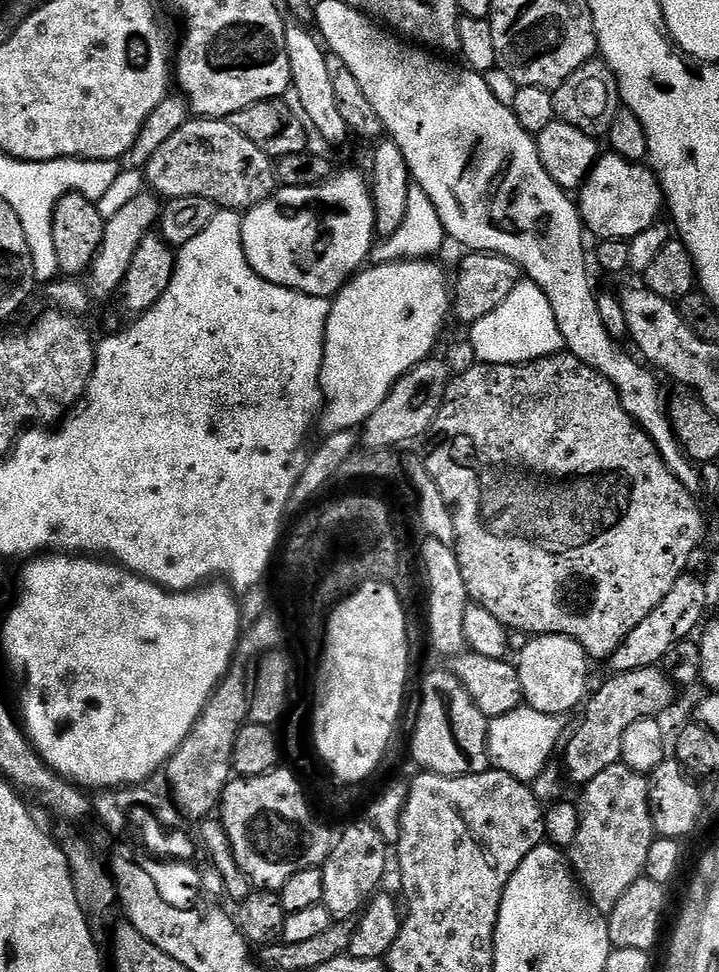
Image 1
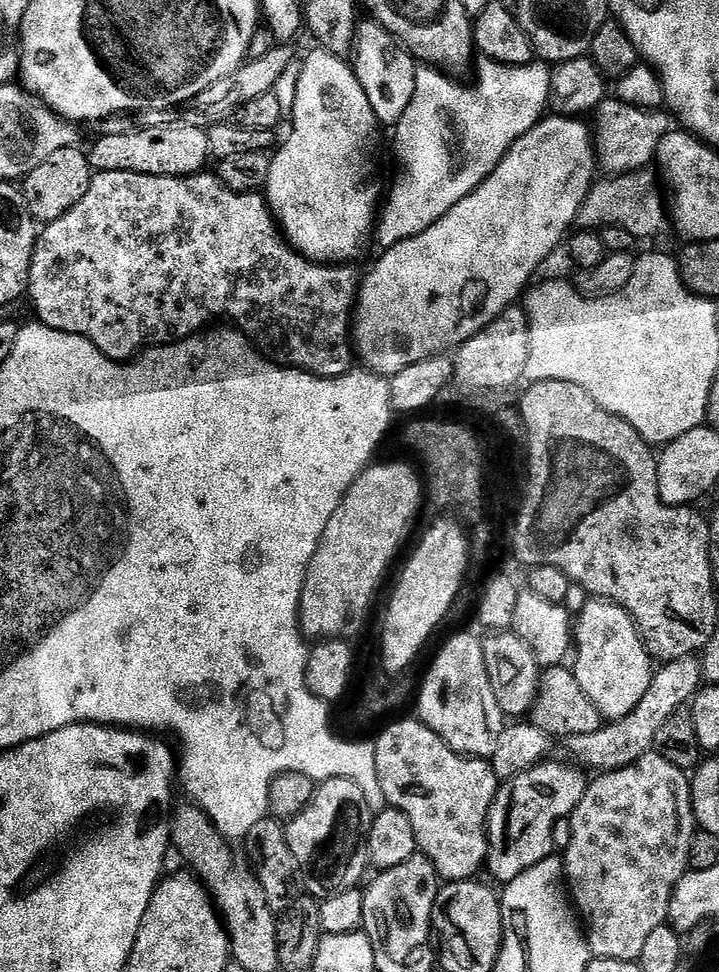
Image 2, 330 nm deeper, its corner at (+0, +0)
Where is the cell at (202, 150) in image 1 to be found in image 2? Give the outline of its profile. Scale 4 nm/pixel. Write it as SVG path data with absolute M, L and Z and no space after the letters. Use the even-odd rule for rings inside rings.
M191 122L168 124L165 128L144 128L141 132L129 130L122 134L104 134L93 148L87 149L88 160L96 172L137 172L151 176L195 176L205 171L204 163L210 160L208 133Z

